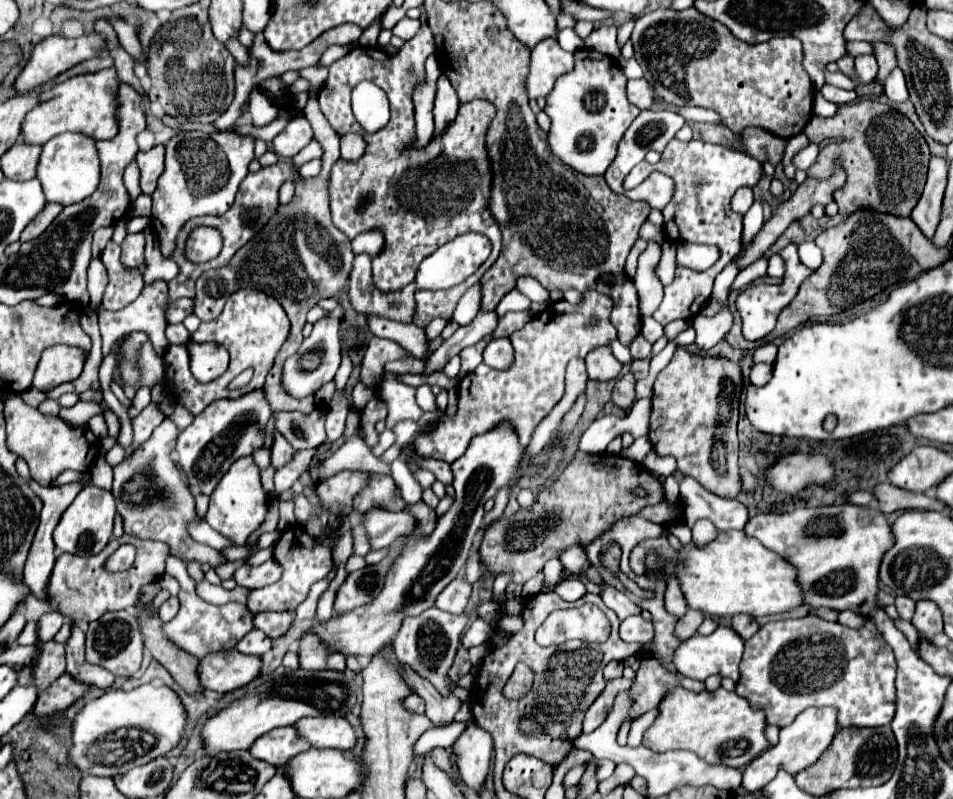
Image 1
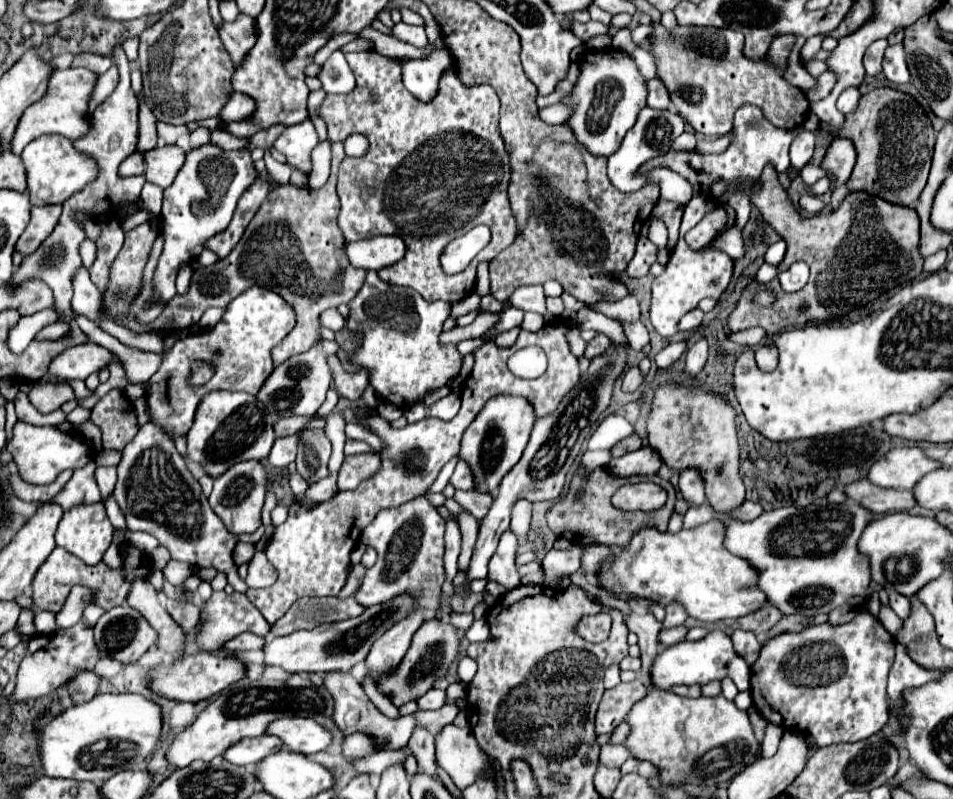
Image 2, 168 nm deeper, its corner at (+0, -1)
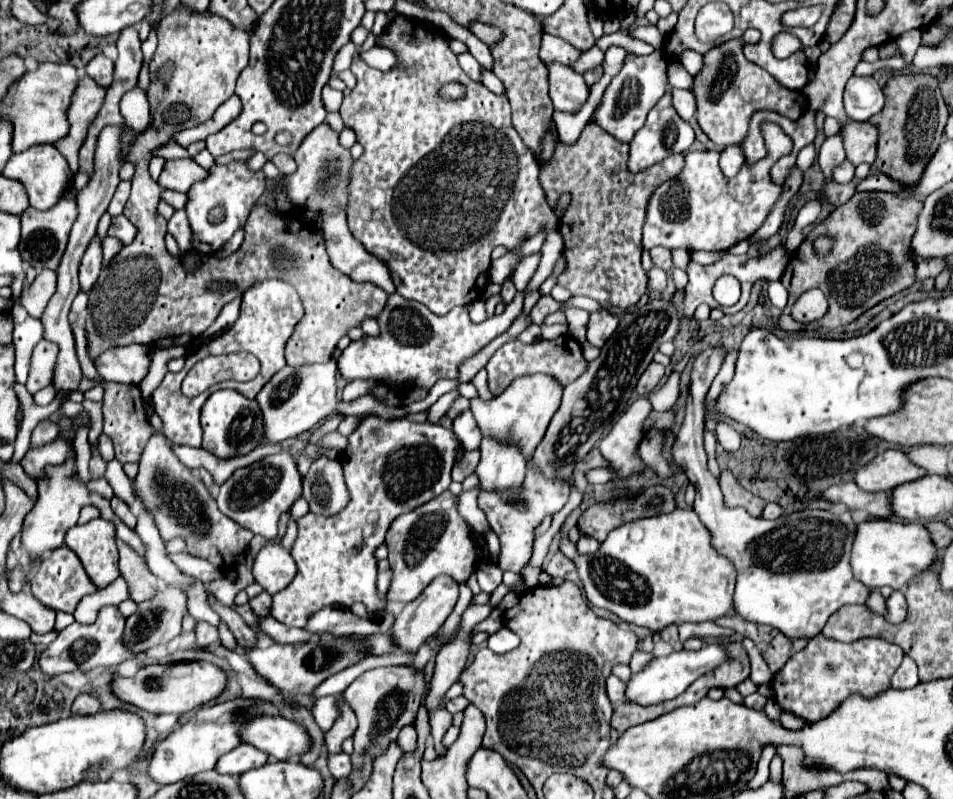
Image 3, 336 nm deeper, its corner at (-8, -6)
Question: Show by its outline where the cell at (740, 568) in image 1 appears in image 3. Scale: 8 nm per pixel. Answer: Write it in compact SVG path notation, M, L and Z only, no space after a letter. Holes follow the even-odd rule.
M576 508L567 517L561 527L562 539L558 550L566 554L570 560L576 562L580 570L580 578L584 584L584 592L588 600L594 606L606 608L620 616L624 622L632 622L636 626L646 626L652 631L642 640L642 649L645 652L652 652L654 643L652 637L668 624L682 624L682 622L716 622L722 616L730 616L734 612L734 584L736 584L736 568L734 564L716 552L712 546L710 532L702 526L700 518L694 510L674 510L672 514L656 514L652 518L634 520L630 524L614 528L600 550L594 556L578 556L576 544L570 542L568 532L576 526L582 510Z

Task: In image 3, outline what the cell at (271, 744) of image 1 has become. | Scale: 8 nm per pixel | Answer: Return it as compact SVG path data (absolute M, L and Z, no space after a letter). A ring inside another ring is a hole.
M240 744L238 748L234 748L232 752L222 756L214 770L222 772L222 774L242 774L246 770L266 764L268 760L270 760L270 756L266 756L266 752L258 750L256 746Z

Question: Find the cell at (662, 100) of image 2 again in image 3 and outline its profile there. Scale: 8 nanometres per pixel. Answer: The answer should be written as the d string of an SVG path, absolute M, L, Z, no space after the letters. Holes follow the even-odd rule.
M672 88L672 106L682 120L692 120L694 118L694 112L696 112L694 94L690 90Z

